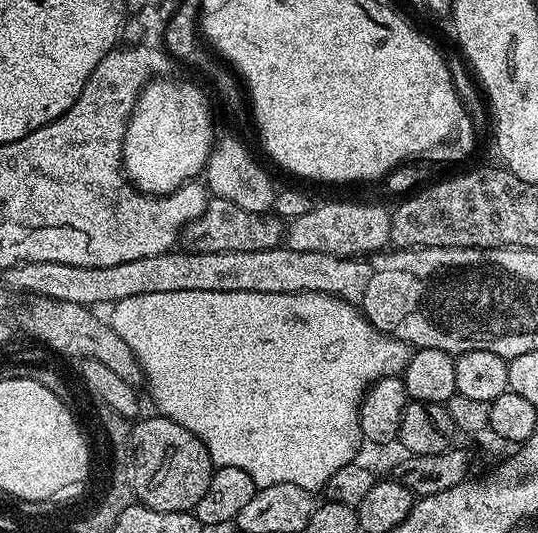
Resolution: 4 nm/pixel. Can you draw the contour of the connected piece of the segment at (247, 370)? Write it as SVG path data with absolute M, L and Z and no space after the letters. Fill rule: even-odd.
M180 291L179 293L143 293L139 297L127 297L123 301L112 304L110 315L107 315L107 322L113 326L115 333L119 333L119 337L123 337L123 341L127 341L127 345L131 349L131 353L135 353L135 357L139 361L144 378L149 383L149 395L153 398L156 414L165 416L166 419L175 421L179 425L183 425L183 429L187 429L191 433L195 433L195 437L199 437L199 441L203 441L203 445L207 449L207 453L211 457L211 461L217 467L234 467L235 469L243 469L243 473L247 473L247 477L251 477L253 484L258 489L267 485L299 485L299 489L307 489L310 493L320 492L331 480L339 469L348 463L354 462L358 458L357 446L363 443L361 426L359 425L359 409L361 408L361 398L365 396L365 391L376 379L382 379L388 375L400 376L404 372L405 367L409 363L411 348L408 343L399 341L395 337L383 334L379 329L375 329L365 320L357 308L353 307L347 301L337 299L334 295L324 295L318 291L304 291L303 293L203 293L202 291Z

